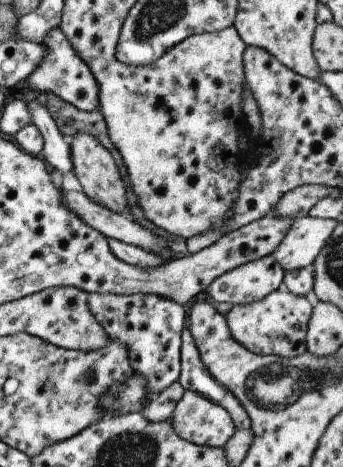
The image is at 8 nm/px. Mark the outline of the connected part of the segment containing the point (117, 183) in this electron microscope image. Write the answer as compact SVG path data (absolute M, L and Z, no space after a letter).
M81 131L70 140L70 155L73 171L86 196L109 210L127 214L126 188L110 152L105 150L96 138L87 134L86 131Z

